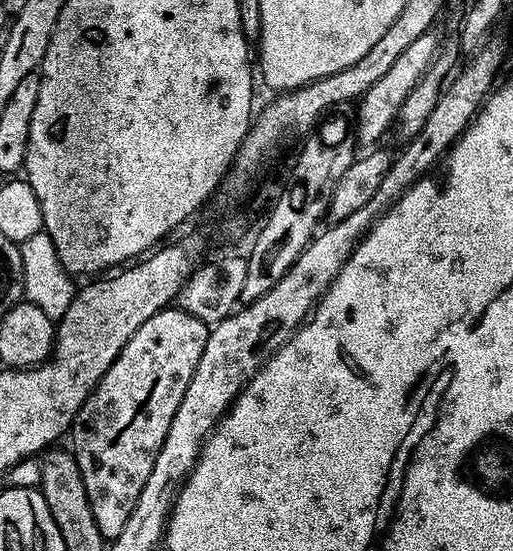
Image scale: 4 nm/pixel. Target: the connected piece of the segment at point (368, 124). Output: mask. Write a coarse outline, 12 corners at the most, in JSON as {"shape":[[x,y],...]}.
{"shape":[[420,34],[357,101],[359,145],[377,145],[440,51]]}

